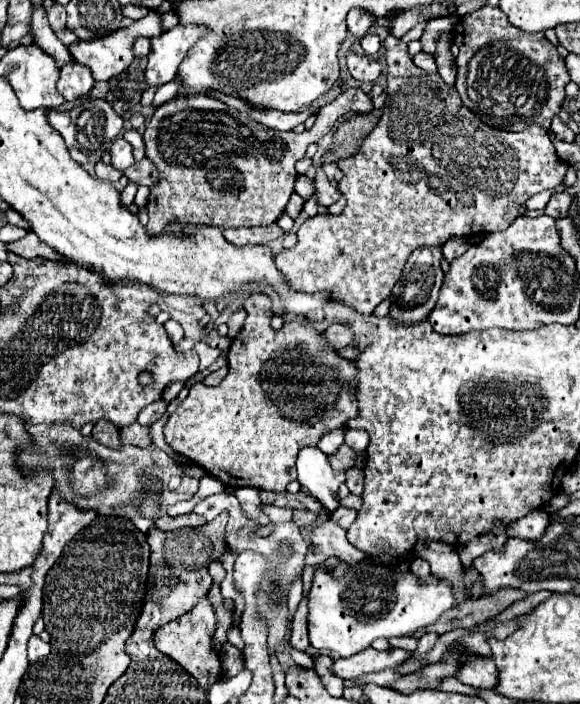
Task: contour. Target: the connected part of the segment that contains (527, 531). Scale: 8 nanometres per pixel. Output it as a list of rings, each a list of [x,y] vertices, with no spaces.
[[[534,509],[526,517],[514,521],[508,525],[506,535],[508,537],[524,537],[524,539],[538,539],[546,531],[550,523],[550,515],[546,509]]]

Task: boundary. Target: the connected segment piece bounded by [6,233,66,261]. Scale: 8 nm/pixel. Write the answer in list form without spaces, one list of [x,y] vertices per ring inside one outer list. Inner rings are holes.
[[[28,233],[24,239],[20,239],[20,241],[14,241],[14,243],[8,243],[6,245],[6,249],[8,251],[14,251],[14,253],[18,253],[18,255],[22,255],[22,257],[54,257],[54,259],[62,259],[62,261],[66,261],[62,255],[58,255],[52,247],[48,247],[46,243],[42,243],[34,233]]]

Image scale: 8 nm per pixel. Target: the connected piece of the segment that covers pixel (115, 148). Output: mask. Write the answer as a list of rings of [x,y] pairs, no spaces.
[[[118,137],[118,139],[112,143],[110,153],[112,153],[112,165],[114,165],[116,169],[120,169],[120,171],[128,169],[128,167],[134,163],[132,145],[130,145],[126,139],[122,139],[122,137]]]

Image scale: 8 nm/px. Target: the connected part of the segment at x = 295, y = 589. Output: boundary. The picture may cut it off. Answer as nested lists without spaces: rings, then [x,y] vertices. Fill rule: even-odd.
[[[297,578],[290,589],[288,595],[288,610],[290,613],[294,614],[297,610],[298,604],[303,598],[303,583],[302,578]]]

